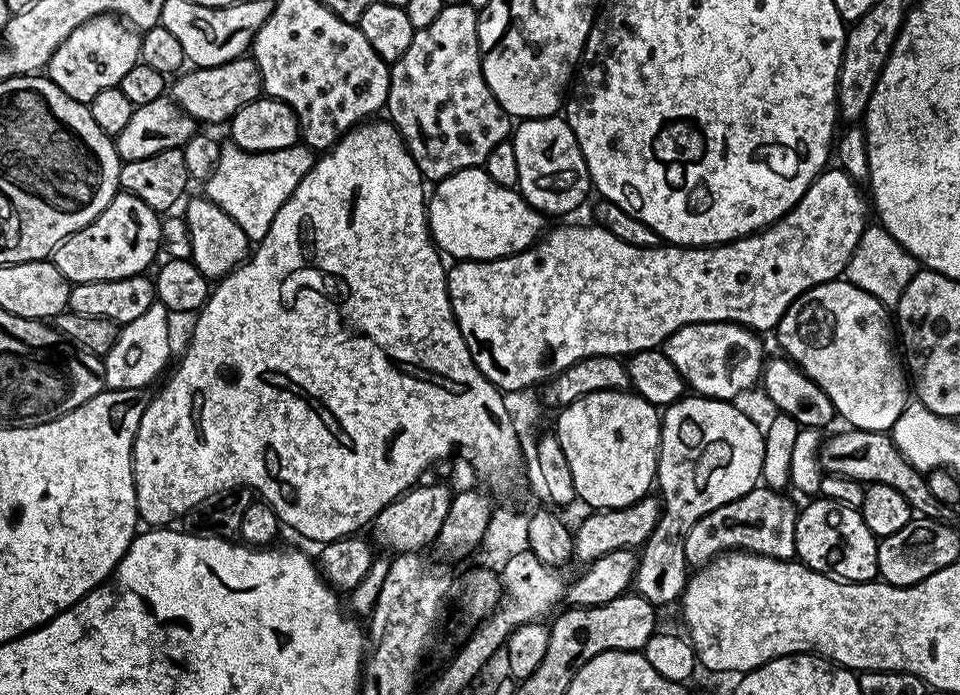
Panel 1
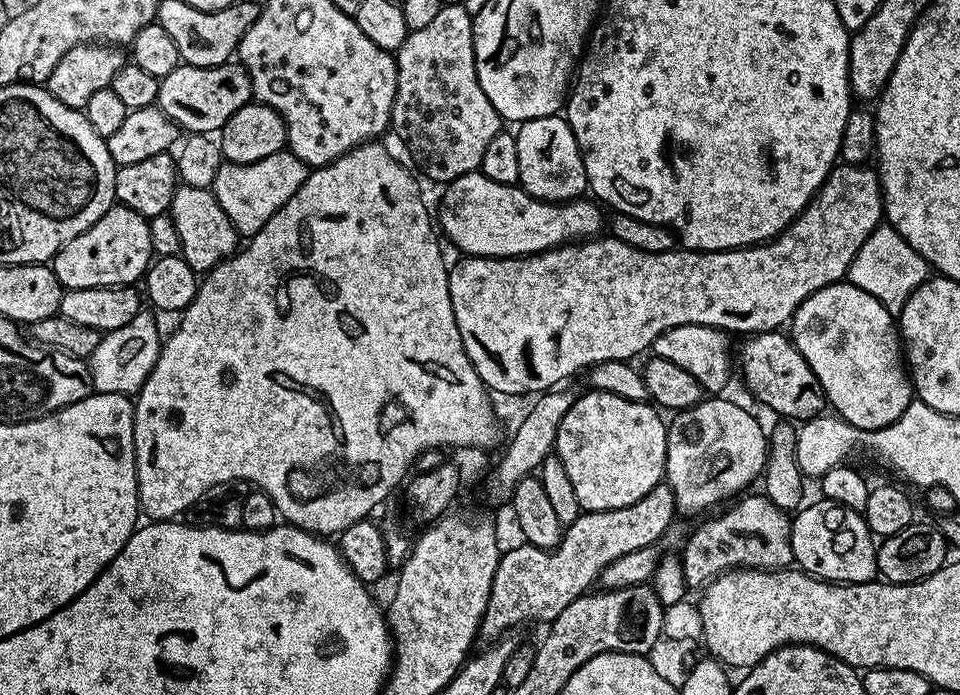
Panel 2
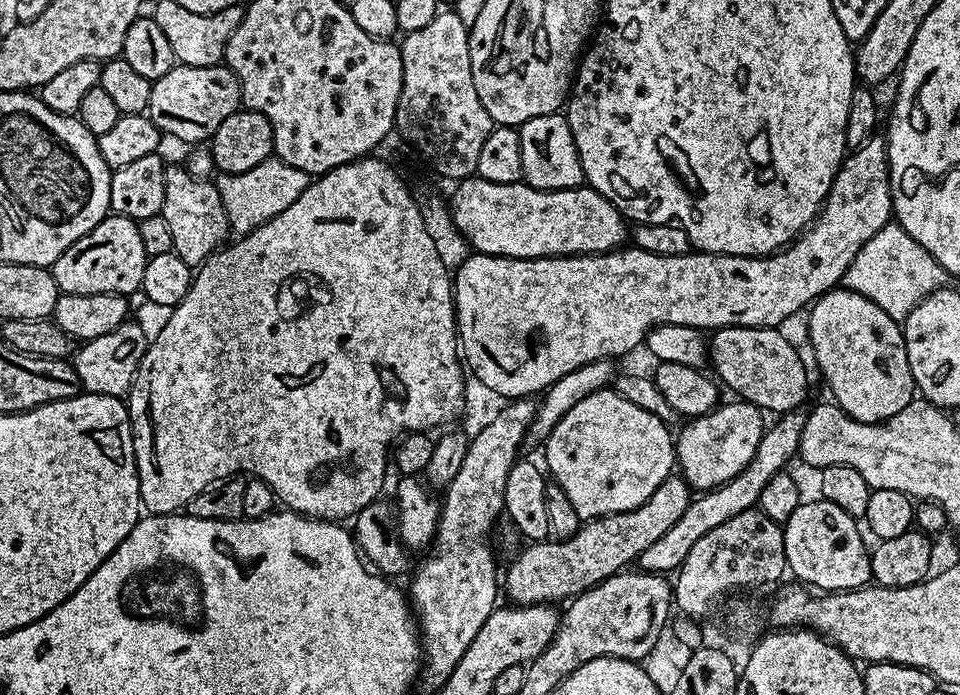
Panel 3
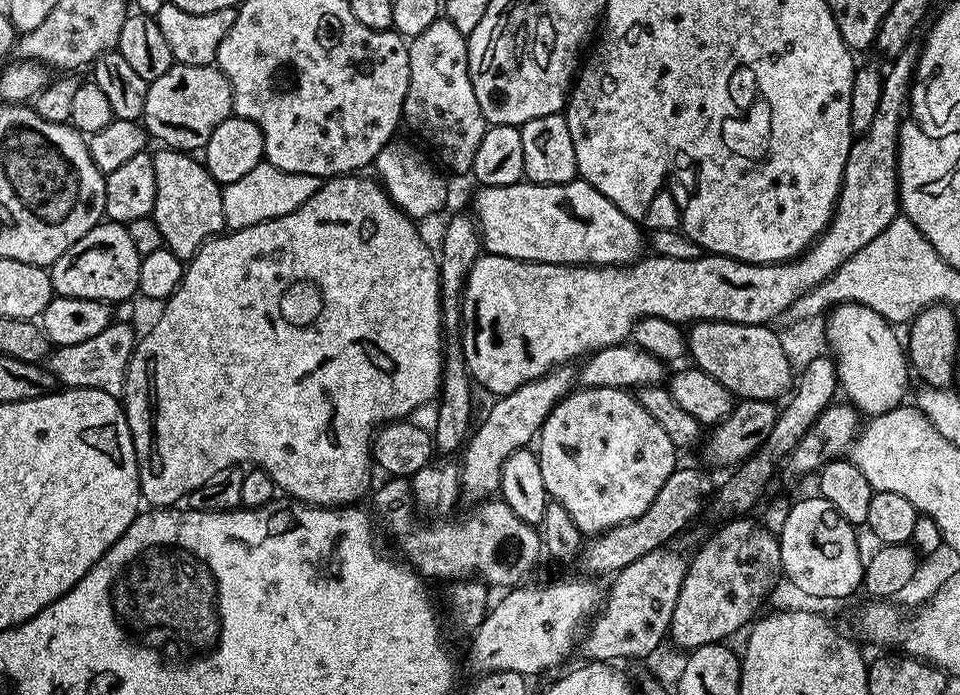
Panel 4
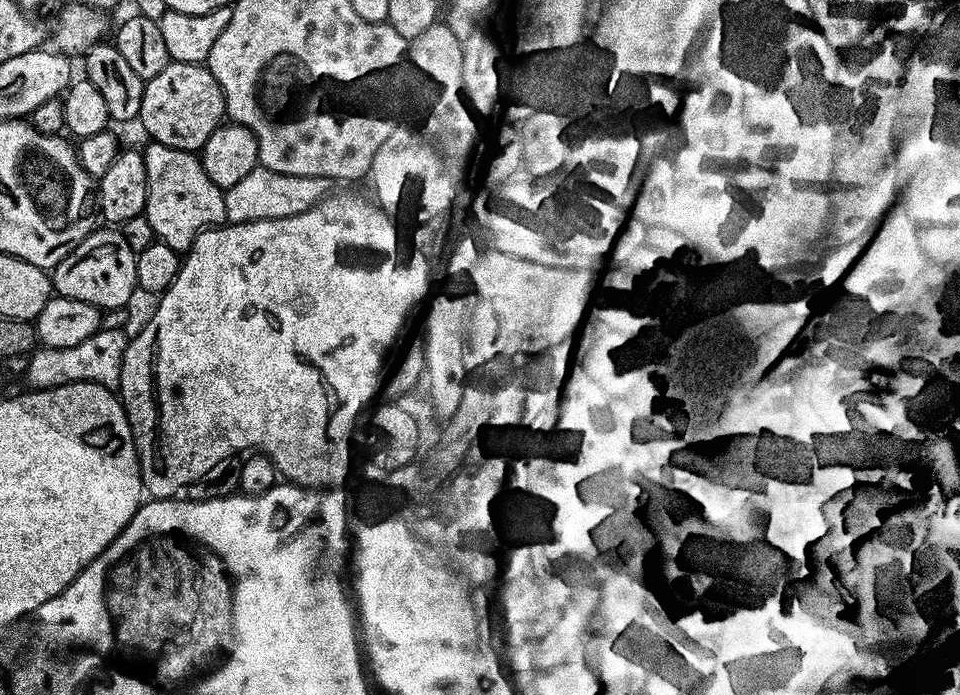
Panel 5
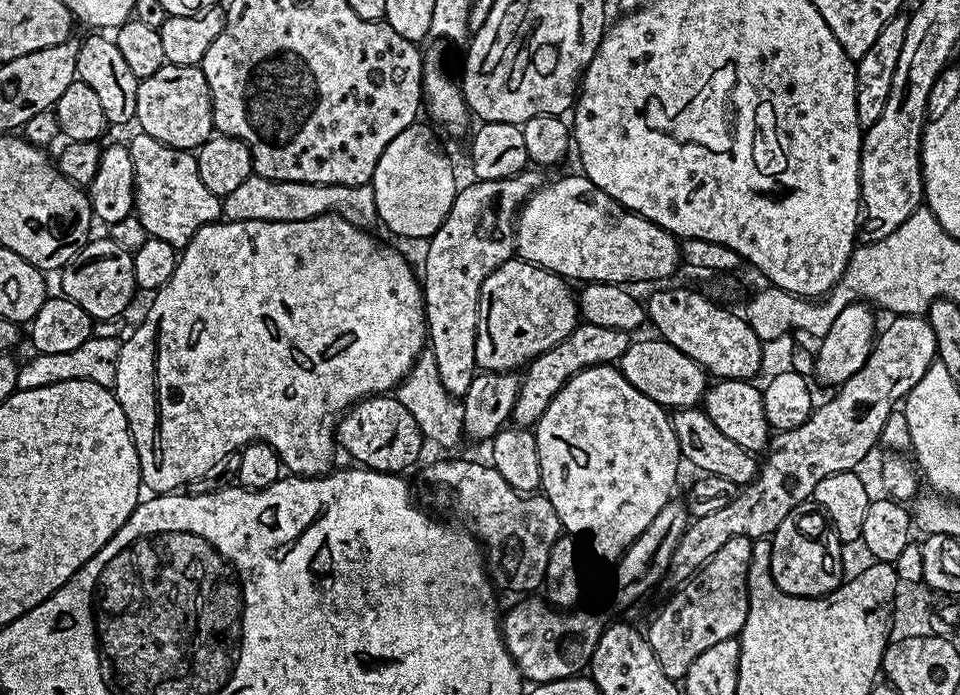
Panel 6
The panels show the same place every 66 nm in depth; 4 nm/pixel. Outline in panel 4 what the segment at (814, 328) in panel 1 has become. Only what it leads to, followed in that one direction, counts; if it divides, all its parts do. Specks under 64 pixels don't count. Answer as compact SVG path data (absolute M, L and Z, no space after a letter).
M840 304L837 305L835 308L829 311L827 315L826 321L826 341L829 353L832 355L833 359L836 362L836 376L837 376L837 383L841 393L844 393L848 396L846 397L850 402L851 405L856 408L859 413L862 413L867 417L874 417L874 416L881 416L882 413L888 413L890 410L899 407L901 405L901 400L906 392L906 388L908 386L908 372L910 376L910 364L907 359L907 353L903 344L903 341L900 340L896 334L897 329L889 324L888 320L882 318L877 311L870 310L869 307L864 307L861 304Z

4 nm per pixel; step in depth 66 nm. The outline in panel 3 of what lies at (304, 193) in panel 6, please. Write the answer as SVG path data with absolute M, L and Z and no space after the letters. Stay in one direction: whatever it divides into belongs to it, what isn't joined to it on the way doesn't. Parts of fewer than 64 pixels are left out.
M275 158L258 162L258 166L245 172L230 172L219 178L221 180L215 181L216 189L220 191L231 231L236 234L252 232L270 218L282 214L286 206L298 202L298 194L302 194L302 190L306 190L310 183L307 172Z

